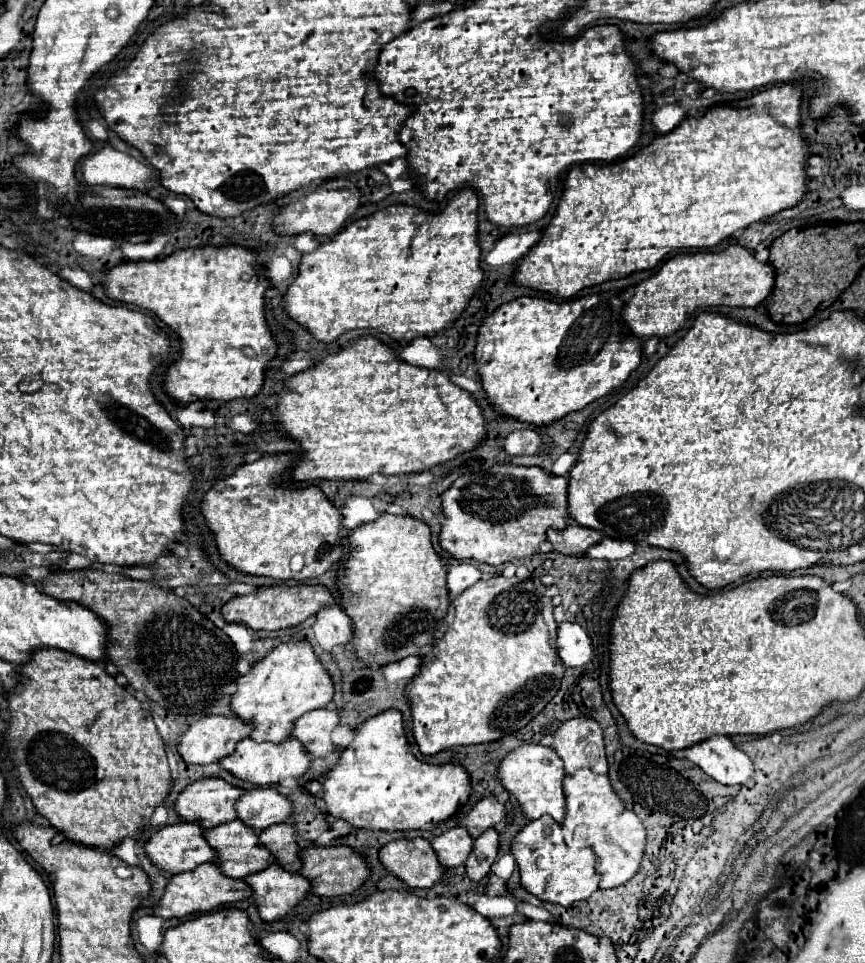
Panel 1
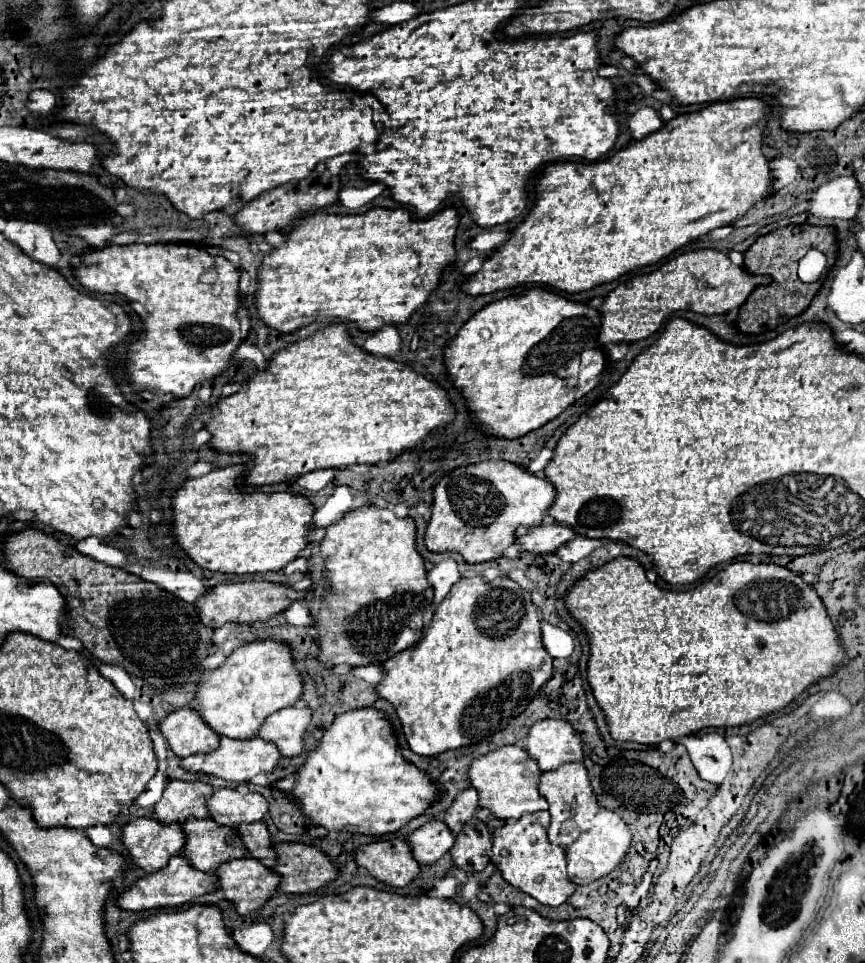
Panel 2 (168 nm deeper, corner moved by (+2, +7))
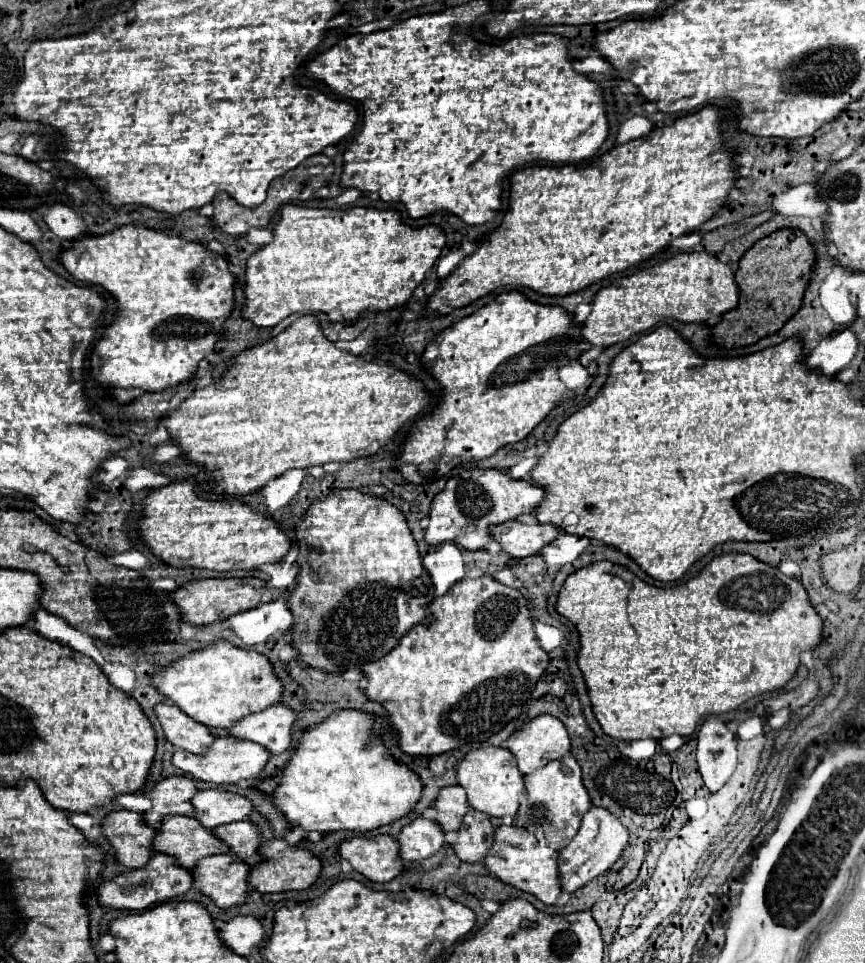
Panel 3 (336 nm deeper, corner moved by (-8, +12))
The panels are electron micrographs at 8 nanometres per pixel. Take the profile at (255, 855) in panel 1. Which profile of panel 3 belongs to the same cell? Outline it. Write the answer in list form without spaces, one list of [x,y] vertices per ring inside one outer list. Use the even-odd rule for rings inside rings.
[[[166,816],[154,840],[156,852],[178,856],[178,864],[192,870],[198,860],[214,854],[230,852],[224,840],[212,836],[212,830],[202,828],[192,816]]]

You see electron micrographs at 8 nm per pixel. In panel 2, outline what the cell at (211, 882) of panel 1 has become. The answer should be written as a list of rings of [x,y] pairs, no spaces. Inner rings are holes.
[[[176,855],[168,861],[166,867],[162,867],[156,873],[150,873],[142,879],[138,879],[134,885],[126,887],[120,895],[118,895],[118,907],[126,909],[126,911],[148,911],[148,909],[172,909],[172,907],[180,907],[182,903],[206,895],[206,893],[214,893],[218,889],[216,885],[216,877],[212,873],[204,873],[198,869],[190,869],[188,861],[182,855]]]

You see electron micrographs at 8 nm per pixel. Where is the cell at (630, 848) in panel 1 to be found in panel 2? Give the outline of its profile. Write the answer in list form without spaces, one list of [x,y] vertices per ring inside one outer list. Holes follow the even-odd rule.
[[[608,809],[598,811],[596,821],[592,823],[592,827],[588,831],[584,831],[572,845],[566,847],[568,879],[574,885],[588,885],[594,879],[606,877],[626,857],[626,853],[630,849],[630,841],[632,841],[630,829],[626,827],[626,823],[614,811],[608,811]]]

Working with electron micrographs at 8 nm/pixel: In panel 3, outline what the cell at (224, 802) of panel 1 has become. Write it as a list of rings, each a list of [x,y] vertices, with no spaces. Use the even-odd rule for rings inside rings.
[[[170,776],[158,782],[150,792],[146,792],[152,800],[152,808],[144,814],[144,820],[152,828],[160,828],[162,820],[172,814],[192,816],[194,806],[190,804],[190,796],[194,796],[198,788],[186,776]]]

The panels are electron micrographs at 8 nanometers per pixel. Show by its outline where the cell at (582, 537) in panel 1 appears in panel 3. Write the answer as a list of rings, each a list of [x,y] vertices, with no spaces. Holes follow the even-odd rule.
[[[518,520],[502,522],[496,528],[490,528],[490,534],[500,542],[502,550],[514,558],[534,556],[554,540],[562,530],[552,524],[522,524]]]

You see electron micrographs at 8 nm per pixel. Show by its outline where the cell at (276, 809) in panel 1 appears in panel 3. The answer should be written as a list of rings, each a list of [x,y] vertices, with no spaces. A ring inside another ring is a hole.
[[[204,790],[192,798],[196,808],[194,818],[198,818],[206,828],[216,828],[220,824],[230,824],[244,820],[254,812],[250,798],[226,790]]]

